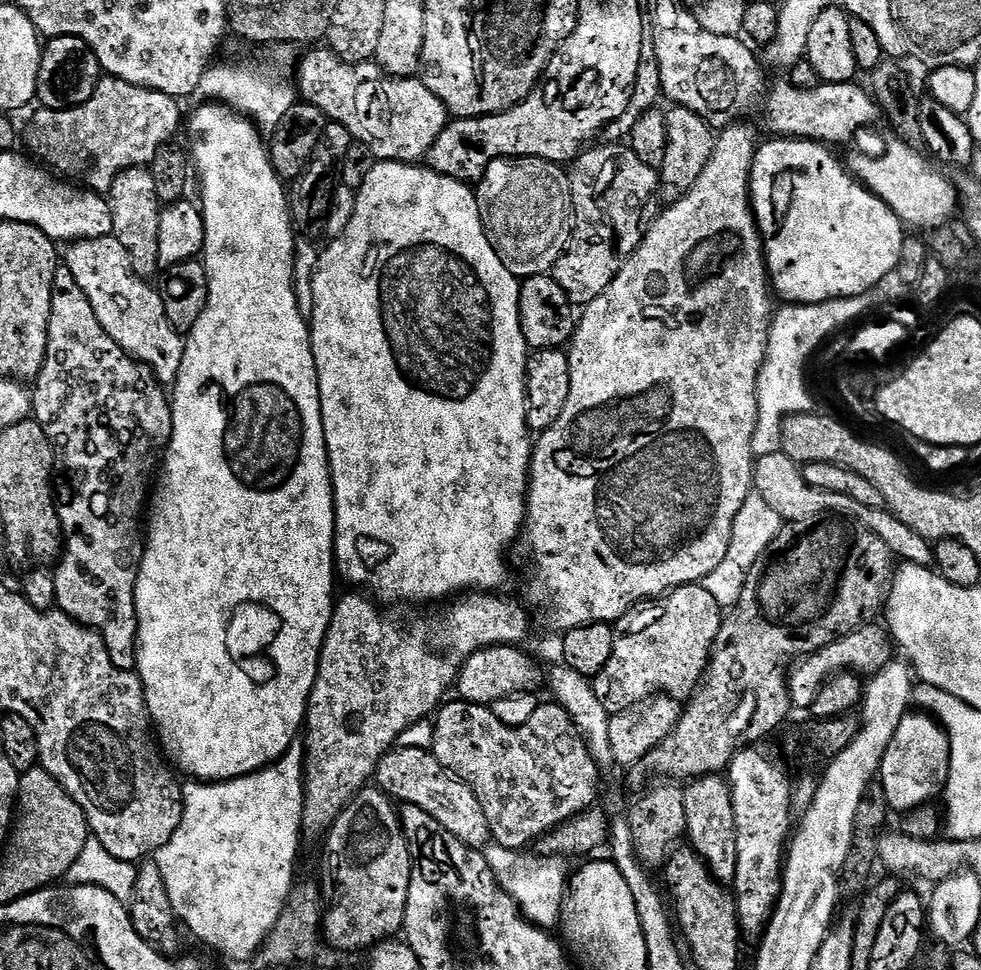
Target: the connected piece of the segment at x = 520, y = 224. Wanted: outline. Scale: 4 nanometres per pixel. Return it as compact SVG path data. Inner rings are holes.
M542 158L495 160L474 191L484 232L502 266L517 278L551 273L564 255L574 227L569 173L561 165Z

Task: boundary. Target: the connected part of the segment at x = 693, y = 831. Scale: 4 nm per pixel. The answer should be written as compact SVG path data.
M699 776L684 788L686 802L686 840L690 847L704 860L712 877L721 884L731 885L738 866L738 846L736 845L736 823L732 795L725 777Z

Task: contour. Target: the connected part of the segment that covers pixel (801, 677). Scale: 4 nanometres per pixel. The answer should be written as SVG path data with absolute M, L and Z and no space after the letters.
M876 626L862 627L856 632L846 634L840 640L836 640L830 646L813 652L811 656L805 656L799 661L796 669L787 673L788 697L792 699L792 708L811 709L812 703L818 698L823 686L837 673L875 674L883 670L890 661L888 655L889 641L886 639L886 632L883 627Z

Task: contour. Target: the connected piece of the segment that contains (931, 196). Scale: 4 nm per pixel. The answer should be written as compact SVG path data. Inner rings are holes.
M893 139L891 143L881 156L854 157L851 171L855 179L876 199L882 201L899 218L901 224L913 224L916 228L928 228L927 230L943 228L953 219L951 216L955 214L956 208L958 212L957 189L944 178L943 171L937 170L927 159L924 161L913 145L904 144L897 139Z

